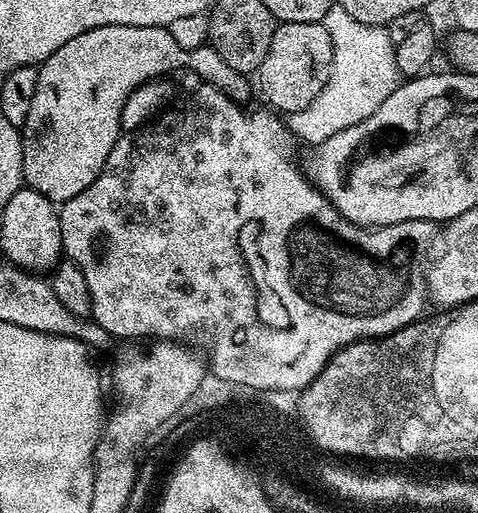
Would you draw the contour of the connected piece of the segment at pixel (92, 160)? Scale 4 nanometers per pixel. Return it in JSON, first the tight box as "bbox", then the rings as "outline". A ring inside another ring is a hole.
{"bbox":[22,25,188,203],"outline":[[[111,25],[74,35],[70,43],[62,43],[54,55],[50,55],[39,66],[38,91],[30,115],[22,127],[24,142],[24,181],[27,188],[40,192],[53,203],[74,199],[78,191],[86,191],[102,171],[114,143],[122,136],[120,120],[126,99],[147,81],[163,78],[176,68],[187,66],[188,49],[180,46],[171,28],[130,27]]]}

